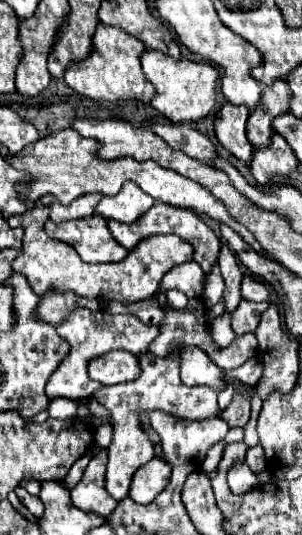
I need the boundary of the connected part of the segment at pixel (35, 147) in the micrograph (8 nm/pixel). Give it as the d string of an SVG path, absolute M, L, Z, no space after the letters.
M61 130L55 134L49 134L41 140L37 140L35 144L23 148L21 156L25 162L25 170L31 174L31 182L29 184L21 184L19 192L21 196L25 196L25 200L39 200L45 194L55 196L61 204L71 204L75 198L85 196L85 194L103 194L103 196L115 196L121 190L121 184L125 180L133 180L139 184L139 188L143 192L147 192L149 196L153 196L159 202L171 204L173 208L185 208L185 210L193 210L197 214L207 214L209 218L227 224L229 228L237 230L237 234L243 236L243 240L257 250L261 256L265 256L265 252L261 252L257 240L253 240L253 234L237 224L237 220L233 220L229 216L229 210L225 210L225 204L221 204L207 188L199 186L197 182L179 176L173 170L167 170L159 164L155 164L153 160L147 162L137 162L129 156L123 158L115 158L115 160L105 160L101 156L97 156L97 148L101 148L101 144L97 144L95 140L89 140L85 136L79 136L79 132L73 130Z

